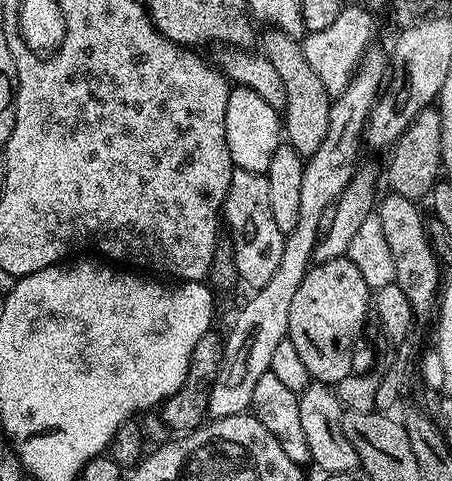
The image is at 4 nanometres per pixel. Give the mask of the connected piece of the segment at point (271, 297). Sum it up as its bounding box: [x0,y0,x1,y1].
[206,46,388,420]

